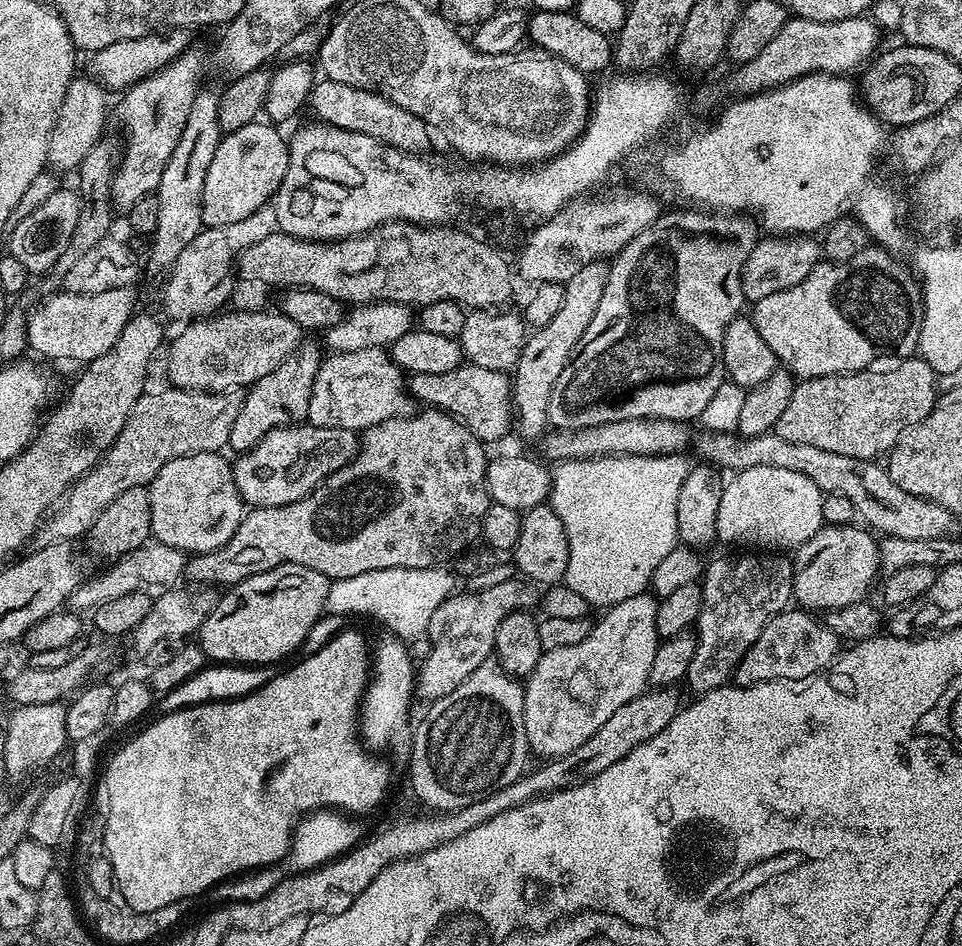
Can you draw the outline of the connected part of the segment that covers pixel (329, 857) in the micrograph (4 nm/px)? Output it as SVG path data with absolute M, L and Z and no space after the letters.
M317 810L308 813L296 826L296 831L292 833L292 845L284 859L278 864L267 868L258 868L233 879L231 882L221 882L211 889L212 904L219 906L223 904L255 902L260 898L265 898L266 894L274 890L284 879L286 874L297 874L314 871L316 868L329 864L333 860L351 852L352 849L361 843L359 819L345 814L340 810Z

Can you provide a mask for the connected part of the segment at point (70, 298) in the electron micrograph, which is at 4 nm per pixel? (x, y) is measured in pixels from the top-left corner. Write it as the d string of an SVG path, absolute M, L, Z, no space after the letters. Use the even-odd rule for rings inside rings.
M131 287L102 290L102 294L78 294L67 290L49 295L36 309L31 309L28 318L28 348L48 360L80 360L87 362L106 354L118 342L118 334L132 319L136 308L136 296Z

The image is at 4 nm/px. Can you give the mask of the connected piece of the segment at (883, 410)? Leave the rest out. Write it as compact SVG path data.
M919 358L901 360L897 368L885 372L847 372L841 376L814 376L797 383L782 418L778 418L775 432L786 442L798 442L802 446L818 446L834 454L846 454L850 458L876 460L891 452L906 430L920 424L936 405L938 372Z

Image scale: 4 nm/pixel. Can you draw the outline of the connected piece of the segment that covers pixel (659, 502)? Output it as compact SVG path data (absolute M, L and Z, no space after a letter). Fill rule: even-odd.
M683 455L675 456L596 456L592 460L566 460L555 465L550 476L550 503L553 510L562 518L562 526L566 526L566 538L570 542L570 562L566 566L564 584L576 596L581 596L588 604L597 604L600 610L607 610L618 602L626 602L635 593L647 589L652 583L654 570L658 570L658 562L670 554L670 550L678 547L678 490L682 490L682 482L690 471L690 464L684 461Z

